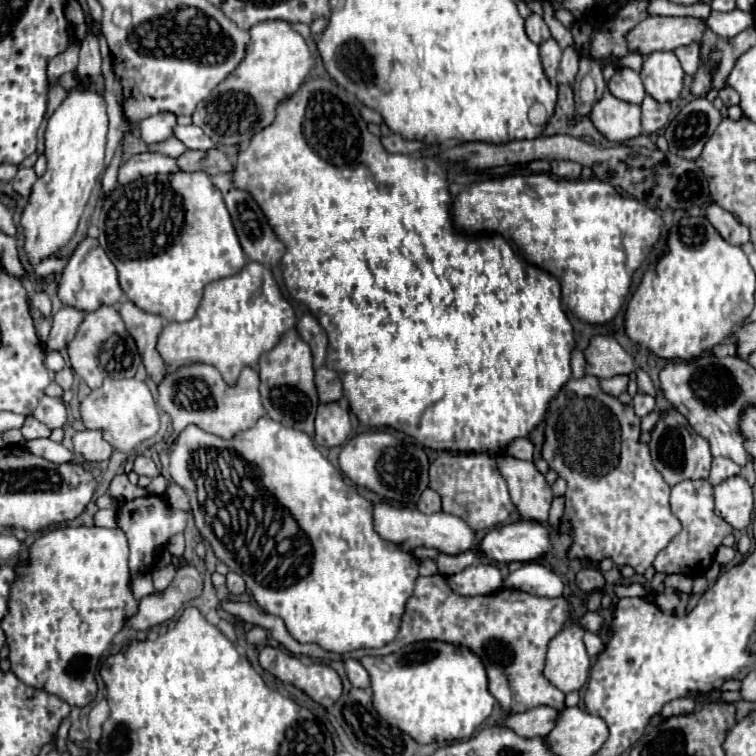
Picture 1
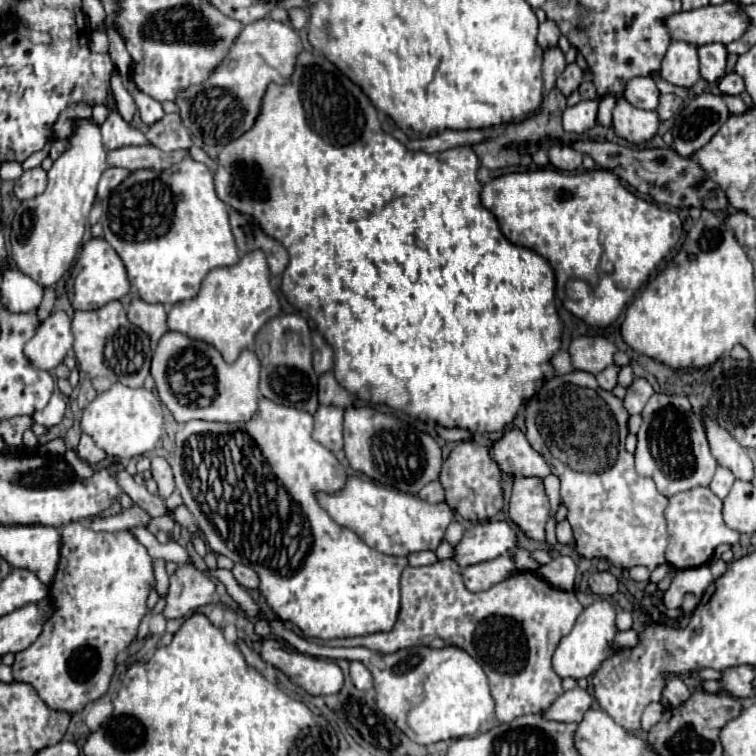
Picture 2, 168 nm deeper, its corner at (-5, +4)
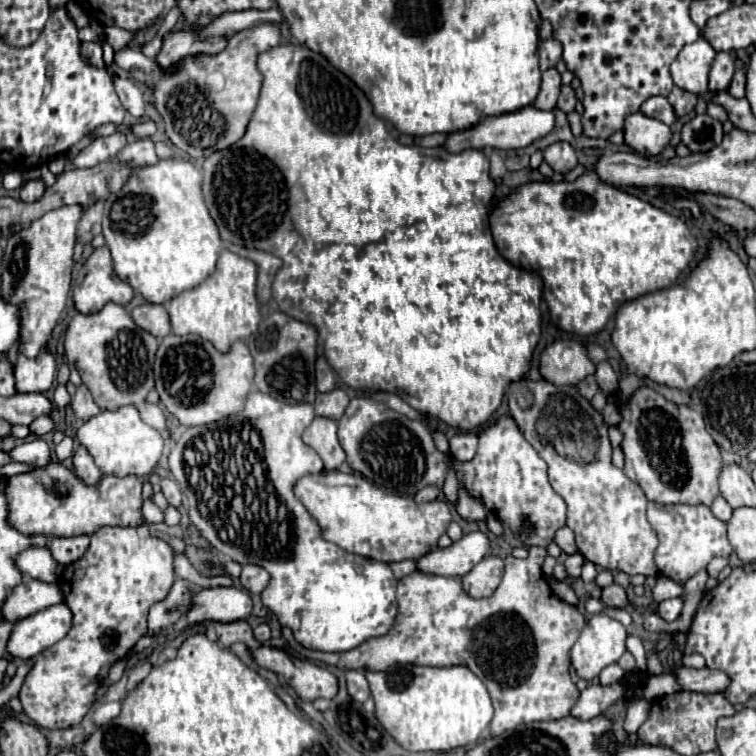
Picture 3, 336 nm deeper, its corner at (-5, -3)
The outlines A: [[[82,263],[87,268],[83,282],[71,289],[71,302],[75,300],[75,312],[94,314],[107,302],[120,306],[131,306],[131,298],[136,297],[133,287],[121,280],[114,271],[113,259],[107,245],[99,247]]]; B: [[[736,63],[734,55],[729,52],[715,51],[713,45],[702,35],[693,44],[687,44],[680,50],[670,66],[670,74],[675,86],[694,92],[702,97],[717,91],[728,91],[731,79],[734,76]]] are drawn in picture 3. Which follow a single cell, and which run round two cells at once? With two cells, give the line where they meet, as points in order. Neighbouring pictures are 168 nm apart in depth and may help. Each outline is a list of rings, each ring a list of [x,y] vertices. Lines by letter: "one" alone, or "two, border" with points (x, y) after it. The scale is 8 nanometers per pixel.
A: one
B: two, border (718, 51), (708, 74), (707, 86), (709, 93)

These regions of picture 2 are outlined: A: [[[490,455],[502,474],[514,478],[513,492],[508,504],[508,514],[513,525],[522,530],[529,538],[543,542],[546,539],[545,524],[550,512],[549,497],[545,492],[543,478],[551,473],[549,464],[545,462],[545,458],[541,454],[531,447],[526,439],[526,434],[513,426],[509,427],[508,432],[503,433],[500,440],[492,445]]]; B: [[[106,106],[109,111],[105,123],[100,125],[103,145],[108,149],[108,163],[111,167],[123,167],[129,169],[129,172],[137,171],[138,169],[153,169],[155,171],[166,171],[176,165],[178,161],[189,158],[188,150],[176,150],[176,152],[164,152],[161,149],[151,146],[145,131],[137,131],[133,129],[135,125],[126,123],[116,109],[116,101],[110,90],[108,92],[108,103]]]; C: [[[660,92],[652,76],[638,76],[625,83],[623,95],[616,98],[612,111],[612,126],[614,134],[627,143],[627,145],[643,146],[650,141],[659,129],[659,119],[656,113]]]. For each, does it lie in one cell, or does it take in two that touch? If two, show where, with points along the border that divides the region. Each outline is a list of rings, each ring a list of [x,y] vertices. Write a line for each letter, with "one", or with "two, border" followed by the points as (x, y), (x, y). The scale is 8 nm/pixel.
A: two, border (513, 477), (524, 475), (542, 478)
B: two, border (149, 144), (121, 146), (108, 151)
C: two, border (622, 97), (635, 106), (655, 110)

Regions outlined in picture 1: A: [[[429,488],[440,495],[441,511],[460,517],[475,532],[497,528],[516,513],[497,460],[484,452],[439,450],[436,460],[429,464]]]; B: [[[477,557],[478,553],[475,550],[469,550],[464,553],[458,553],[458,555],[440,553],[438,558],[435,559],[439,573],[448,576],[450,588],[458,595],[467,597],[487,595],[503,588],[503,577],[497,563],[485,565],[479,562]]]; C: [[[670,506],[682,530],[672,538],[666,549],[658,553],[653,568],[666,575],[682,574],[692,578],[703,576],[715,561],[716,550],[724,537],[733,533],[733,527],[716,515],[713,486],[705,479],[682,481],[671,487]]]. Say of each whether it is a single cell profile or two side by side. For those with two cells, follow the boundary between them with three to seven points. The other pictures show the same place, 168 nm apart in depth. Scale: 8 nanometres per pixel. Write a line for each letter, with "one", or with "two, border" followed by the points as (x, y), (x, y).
A: one
B: two, border (477, 561), (462, 569), (448, 576)
C: one

